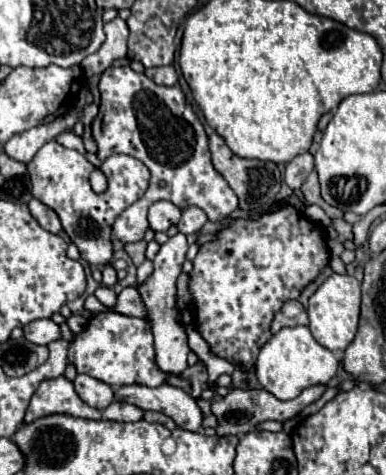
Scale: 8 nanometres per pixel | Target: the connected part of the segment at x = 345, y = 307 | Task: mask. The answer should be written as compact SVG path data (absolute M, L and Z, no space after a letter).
M332 274L312 296L308 304L310 332L318 344L328 350L346 350L356 336L360 316L360 282L348 274Z

